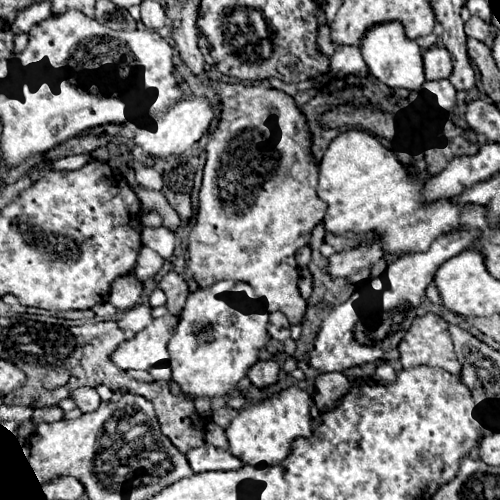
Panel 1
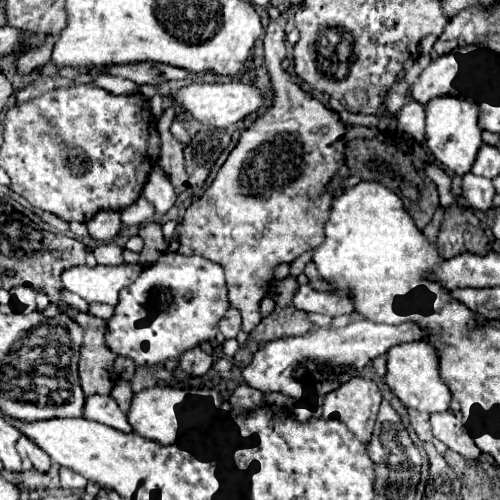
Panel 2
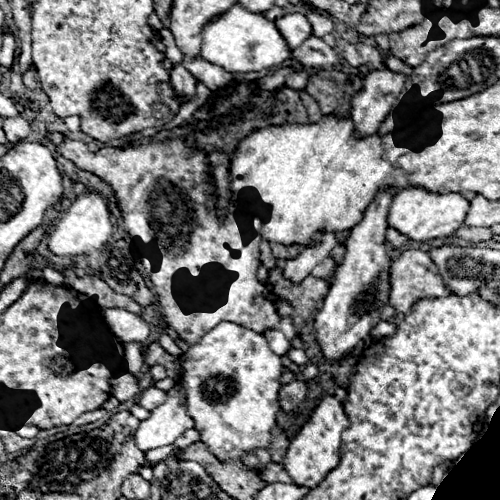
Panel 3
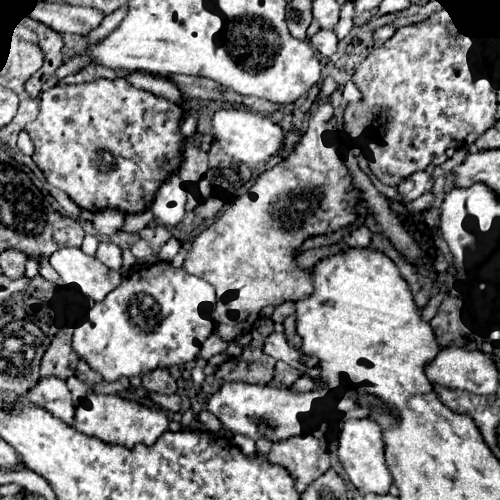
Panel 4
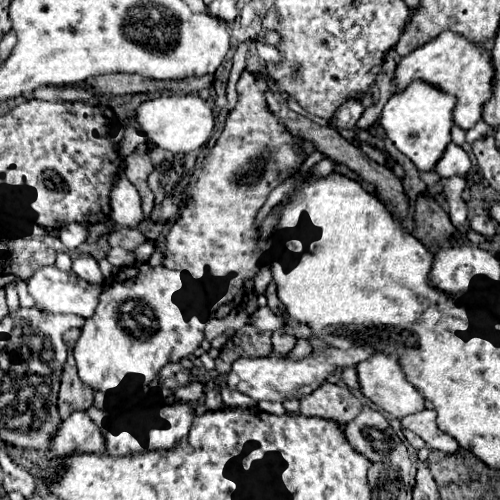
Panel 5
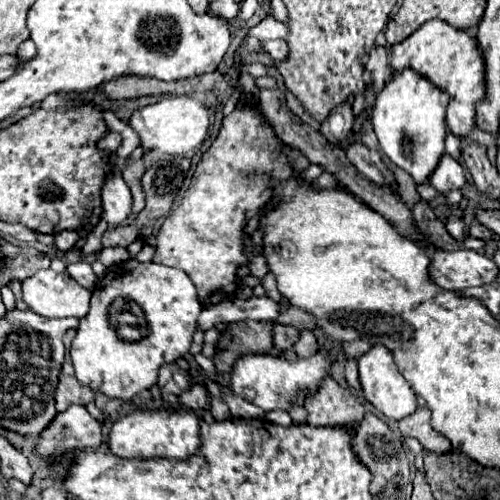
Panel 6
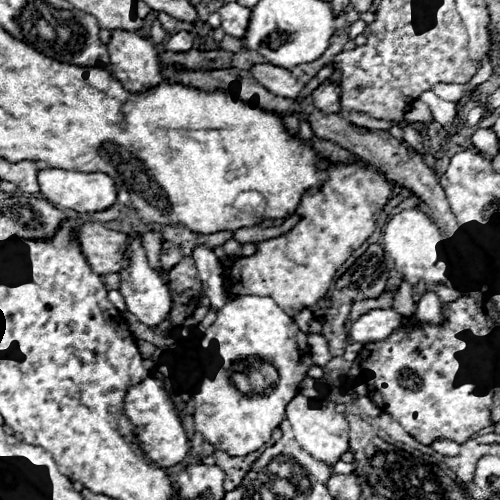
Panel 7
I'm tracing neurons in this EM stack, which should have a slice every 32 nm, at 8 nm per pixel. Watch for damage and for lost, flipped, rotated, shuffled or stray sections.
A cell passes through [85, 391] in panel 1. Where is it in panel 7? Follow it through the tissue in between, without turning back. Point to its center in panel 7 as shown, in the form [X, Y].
[345, 488]

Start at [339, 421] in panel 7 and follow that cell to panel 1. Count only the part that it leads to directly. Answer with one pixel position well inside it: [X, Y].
[148, 349]

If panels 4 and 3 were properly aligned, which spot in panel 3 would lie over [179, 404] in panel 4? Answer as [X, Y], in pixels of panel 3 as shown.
[319, 383]

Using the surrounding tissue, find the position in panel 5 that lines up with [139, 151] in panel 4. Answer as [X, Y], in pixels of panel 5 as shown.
[81, 162]

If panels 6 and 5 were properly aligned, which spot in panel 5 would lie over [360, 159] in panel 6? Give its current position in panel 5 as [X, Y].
[365, 144]

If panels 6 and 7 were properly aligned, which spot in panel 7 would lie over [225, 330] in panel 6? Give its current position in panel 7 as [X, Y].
[199, 296]

